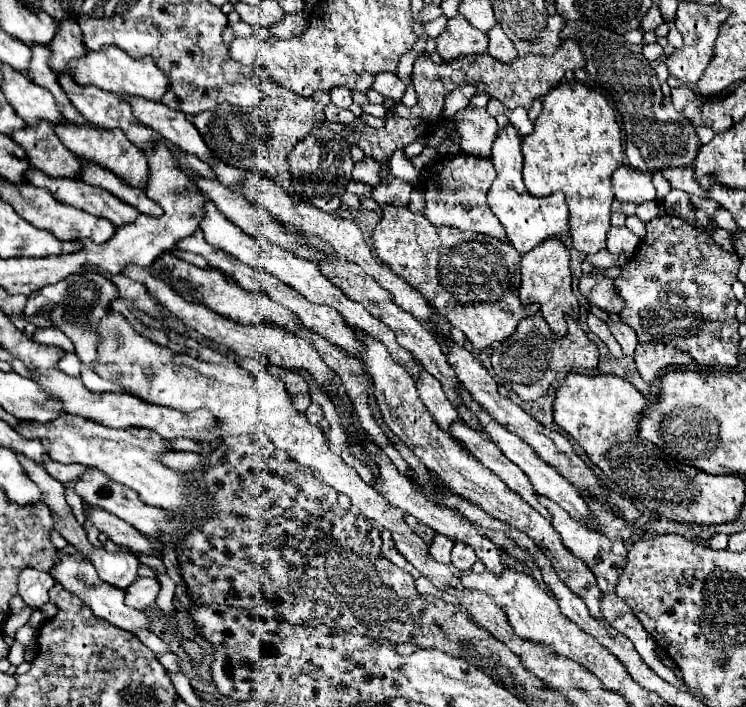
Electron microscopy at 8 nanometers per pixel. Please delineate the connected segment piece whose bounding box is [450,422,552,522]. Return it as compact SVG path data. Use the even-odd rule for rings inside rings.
M464 422L452 424L450 434L460 440L488 470L492 470L510 490L518 492L534 510L538 510L546 520L552 522L552 514L548 512L548 508L544 508L538 502L538 494L534 492L528 476L524 476L524 472L520 472L520 468L516 468L498 448L492 440L488 440L488 436L484 432L474 432L472 428L468 428Z

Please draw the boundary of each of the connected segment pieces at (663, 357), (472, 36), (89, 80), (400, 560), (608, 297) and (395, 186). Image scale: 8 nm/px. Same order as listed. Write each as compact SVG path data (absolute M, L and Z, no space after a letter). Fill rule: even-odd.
M638 344L638 354L634 354L636 368L642 376L642 380L650 386L656 386L660 380L660 372L676 366L688 366L692 358L686 352L680 352L678 348L664 346L664 344Z
M458 14L448 20L448 28L438 36L436 50L442 60L452 62L460 56L478 56L488 50L488 36L468 24L468 20Z
M108 46L102 52L90 52L90 56L82 56L80 60L76 60L76 64L72 64L72 74L76 84L80 86L96 86L118 96L138 96L160 102L168 90L168 76L154 64L152 56L134 60L126 56L124 50L114 46Z
M382 530L382 552L384 552L384 556L390 560L390 562L394 562L398 568L402 568L402 570L406 570L414 580L416 578L420 578L420 572L396 550L396 546L392 544L392 538L390 538L390 532L388 530Z
M584 274L580 278L580 292L592 306L600 310L620 312L624 308L624 300L620 300L620 294L614 292L612 278L600 274Z
M388 172L386 176L380 177L380 184L373 186L371 198L380 205L408 206L414 188L410 182L404 182Z

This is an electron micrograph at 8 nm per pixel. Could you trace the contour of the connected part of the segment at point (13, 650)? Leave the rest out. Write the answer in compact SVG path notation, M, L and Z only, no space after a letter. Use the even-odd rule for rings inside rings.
M15 640L10 648L7 659L12 665L18 666L24 662L24 652L25 646Z

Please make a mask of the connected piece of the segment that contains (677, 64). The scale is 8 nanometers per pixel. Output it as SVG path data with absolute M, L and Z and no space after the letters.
M680 2L678 12L676 12L676 28L684 38L684 46L674 50L672 56L668 56L668 72L676 76L682 82L696 84L704 70L708 68L712 56L714 56L714 42L718 38L720 26L728 18L728 10L716 4L700 4L700 2Z

